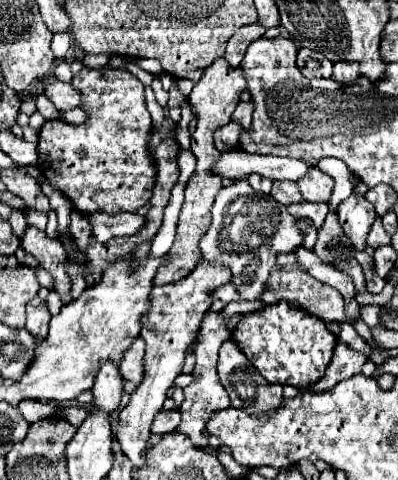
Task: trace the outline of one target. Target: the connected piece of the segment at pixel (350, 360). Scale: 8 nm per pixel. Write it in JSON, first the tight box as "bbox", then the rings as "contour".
{"bbox":[305,322,367,392],"contour":[[[329,322],[327,328],[329,328],[331,334],[337,336],[337,344],[335,344],[335,350],[333,350],[333,360],[329,362],[323,378],[319,382],[315,382],[313,386],[309,386],[305,392],[325,392],[325,390],[331,390],[331,386],[339,384],[341,380],[351,378],[353,374],[361,374],[363,364],[367,362],[367,358],[363,354],[351,350],[347,344],[343,344],[339,340],[341,326],[337,322]]]}

